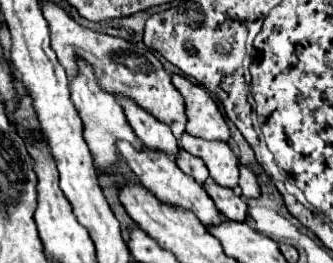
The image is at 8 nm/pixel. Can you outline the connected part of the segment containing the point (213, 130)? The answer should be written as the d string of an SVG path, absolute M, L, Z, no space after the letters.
M172 76L172 84L186 100L186 114L188 114L186 132L190 136L204 138L204 140L230 142L228 124L222 112L218 110L216 102L210 98L210 94L202 86L192 84L184 76Z

